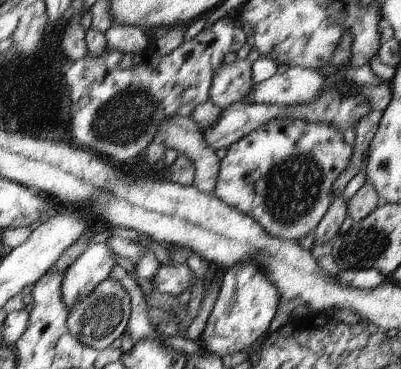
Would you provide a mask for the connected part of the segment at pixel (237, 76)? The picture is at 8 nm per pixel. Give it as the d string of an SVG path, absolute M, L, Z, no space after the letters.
M246 57L229 64L223 62L220 69L213 72L208 100L219 110L225 110L230 104L246 99L254 86L252 64Z

